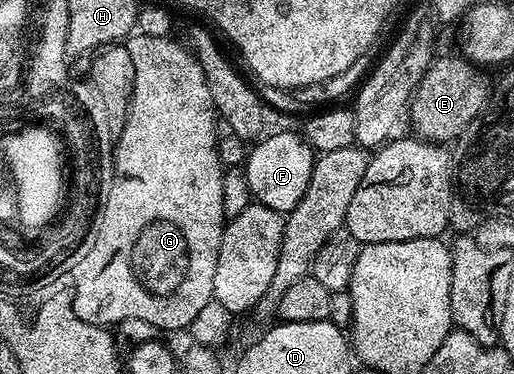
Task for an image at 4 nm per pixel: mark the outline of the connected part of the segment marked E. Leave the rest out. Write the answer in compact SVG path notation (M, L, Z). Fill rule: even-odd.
M463 56L457 58L433 57L410 103L410 118L417 135L424 140L439 140L444 144L455 143L460 133L484 111L490 97L488 78L479 65Z

